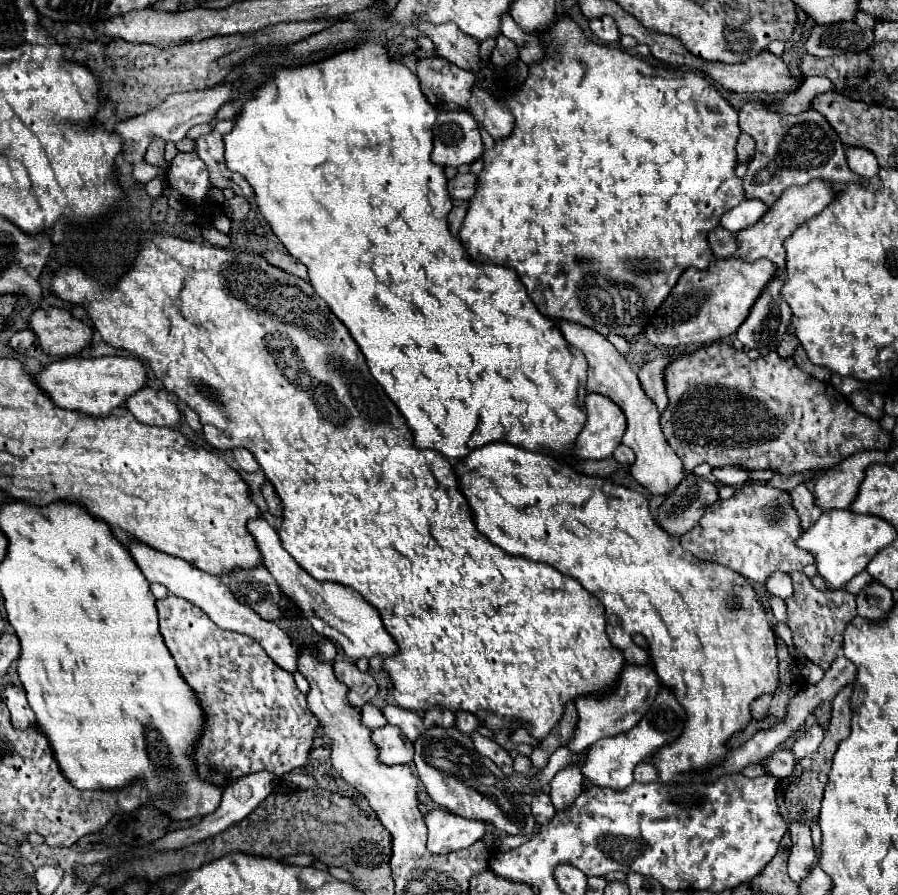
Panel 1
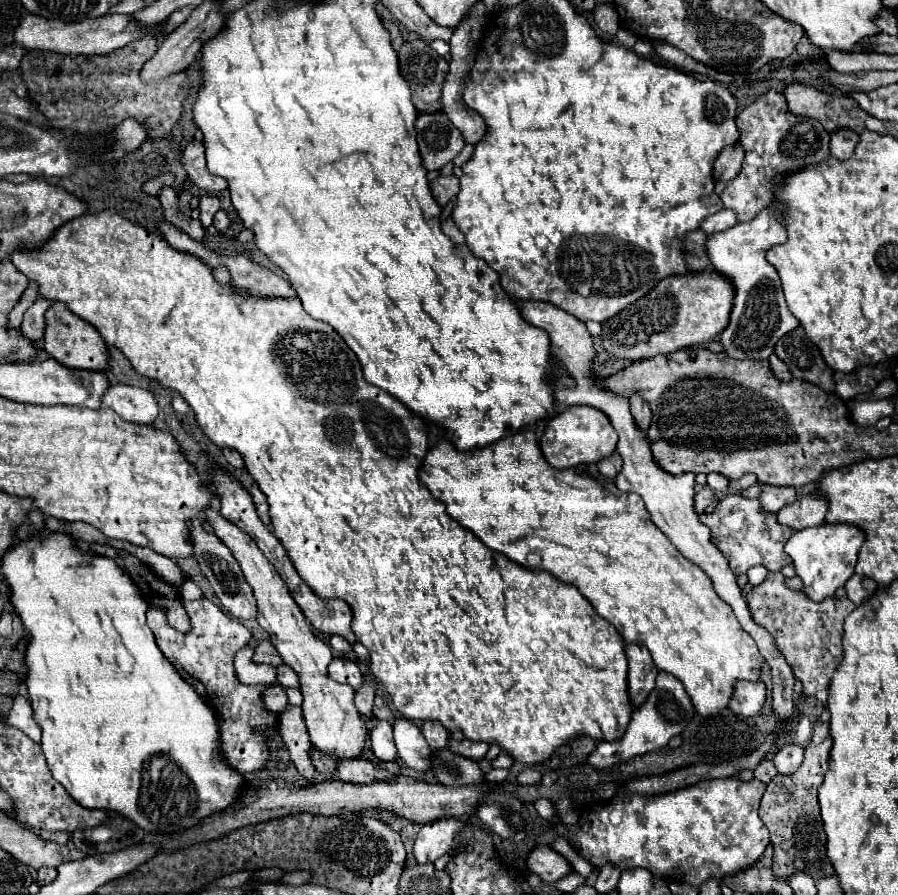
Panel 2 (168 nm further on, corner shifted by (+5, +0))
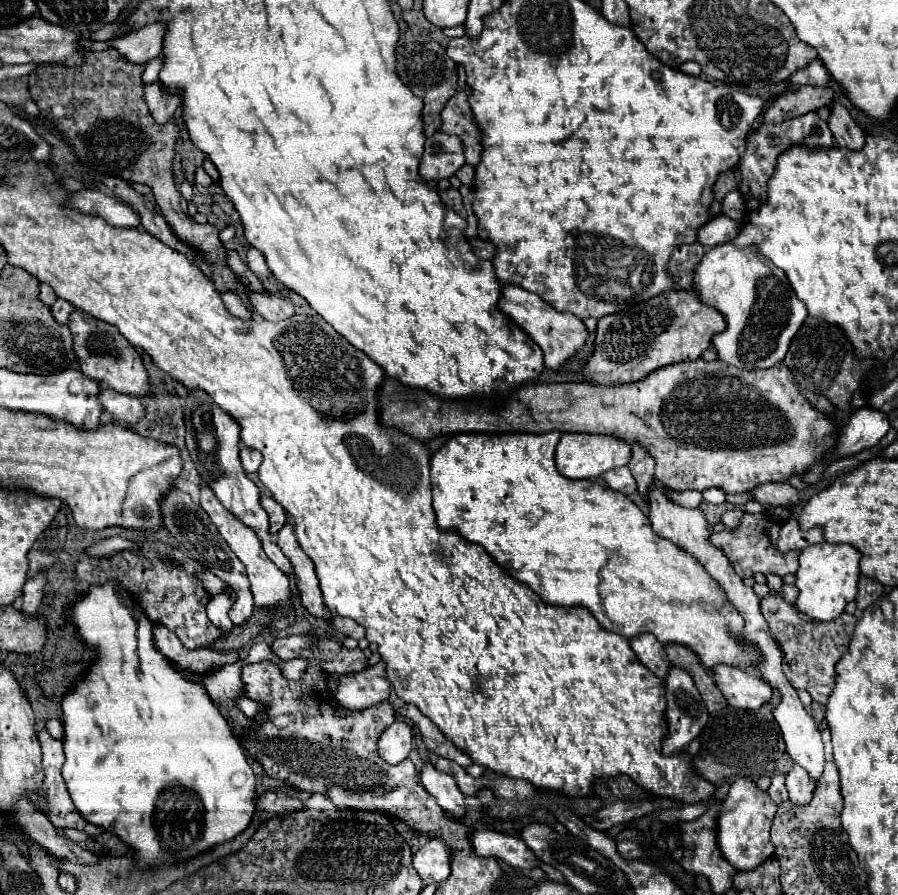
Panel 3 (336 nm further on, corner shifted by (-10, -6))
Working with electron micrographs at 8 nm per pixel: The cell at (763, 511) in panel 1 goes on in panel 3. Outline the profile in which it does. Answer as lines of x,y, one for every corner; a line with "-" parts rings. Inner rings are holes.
746,512
736,530
724,528
722,532
712,534
710,540
712,540
712,544
720,546
728,554
728,560
732,562
734,570
742,578
750,578
756,572
764,572
764,574
772,572
772,574
778,574
778,576
786,576
786,574
798,570
800,550
790,550
788,554
780,554
780,550
776,550
776,542
770,536
772,526
776,526
776,522
768,514
748,514

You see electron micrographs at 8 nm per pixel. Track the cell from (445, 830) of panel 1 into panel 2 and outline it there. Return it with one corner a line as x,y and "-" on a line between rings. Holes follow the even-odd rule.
435,820
435,822
423,824
413,844
415,862
427,864
427,862
435,862
437,858
441,858
447,850
451,850
453,836
463,826
465,824
459,820

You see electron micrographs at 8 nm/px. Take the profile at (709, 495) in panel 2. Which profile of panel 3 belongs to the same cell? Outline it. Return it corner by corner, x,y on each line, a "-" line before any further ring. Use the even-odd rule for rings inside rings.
730,508
730,510
726,510
726,512
722,514
722,522
724,522
724,526
726,526
726,528
734,528
734,526
738,526
742,514
744,514
744,512
742,512
740,508

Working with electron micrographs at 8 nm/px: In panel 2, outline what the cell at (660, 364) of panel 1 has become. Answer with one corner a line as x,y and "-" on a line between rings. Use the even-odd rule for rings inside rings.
633,396
631,400
631,414
633,414
637,428
641,428
641,432
647,432
651,424
651,412
649,412
649,406
639,396

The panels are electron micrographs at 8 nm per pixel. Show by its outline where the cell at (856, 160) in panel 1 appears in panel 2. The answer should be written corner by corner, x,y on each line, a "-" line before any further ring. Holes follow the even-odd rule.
843,128
839,132
833,132
831,134
831,142
829,142
829,152
839,158
839,160
847,160
849,156
853,156
855,152
855,142
857,142
857,136
853,130
849,128

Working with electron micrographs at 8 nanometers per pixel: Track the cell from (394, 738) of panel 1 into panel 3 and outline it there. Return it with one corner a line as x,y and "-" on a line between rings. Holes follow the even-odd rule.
396,720
392,726
388,726
378,742
378,754
388,764
400,764
408,758
412,750
412,732
406,722

